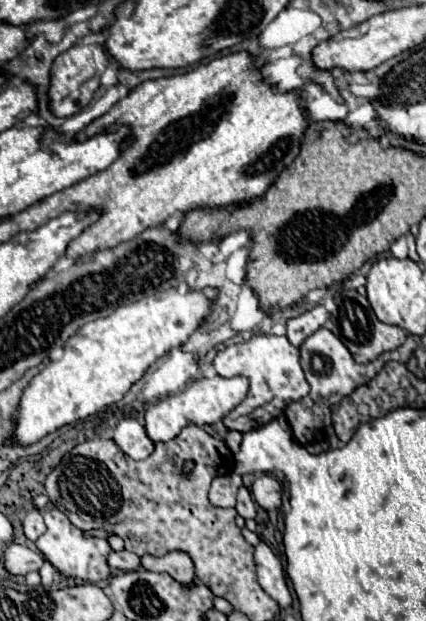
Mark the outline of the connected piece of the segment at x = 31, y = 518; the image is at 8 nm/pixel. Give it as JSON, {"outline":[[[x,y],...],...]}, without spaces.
{"outline":[[[31,510],[31,512],[25,514],[25,518],[23,518],[23,532],[33,542],[45,532],[45,522],[43,522],[43,516],[41,516],[39,510]]]}

